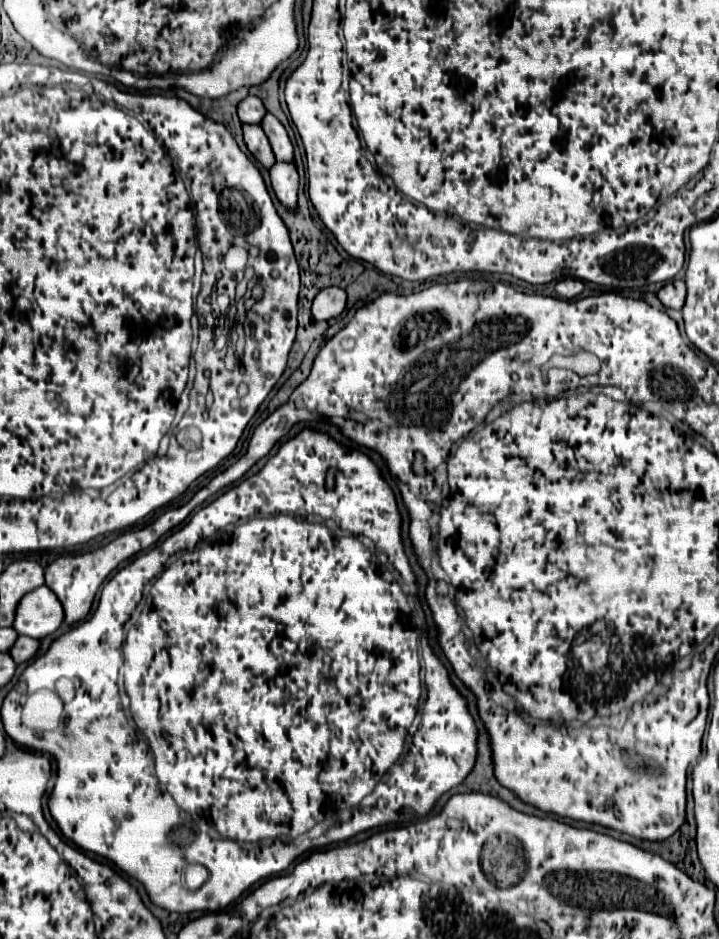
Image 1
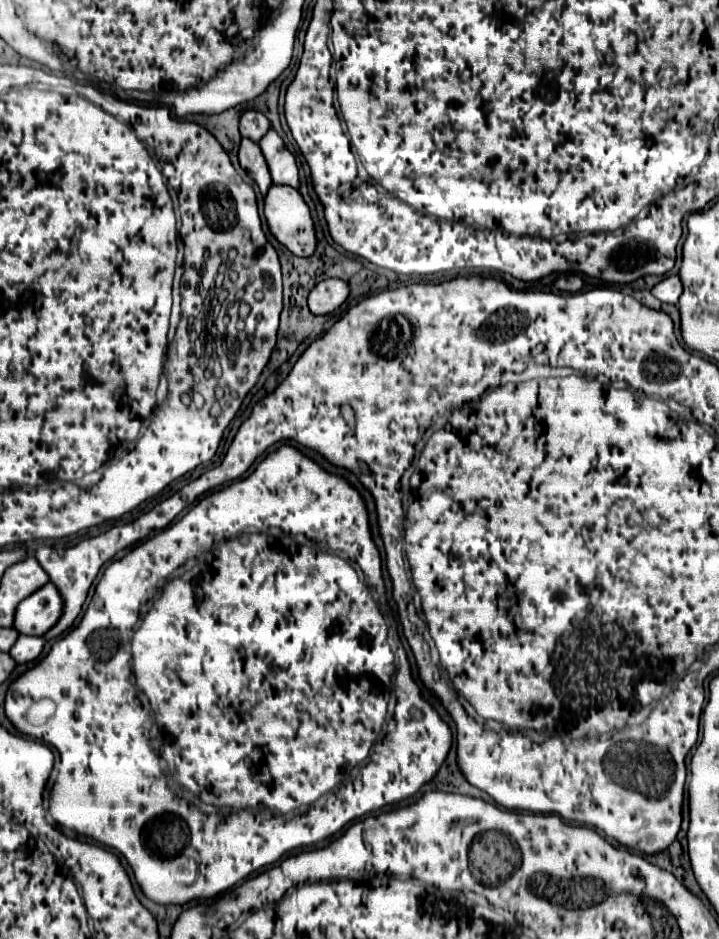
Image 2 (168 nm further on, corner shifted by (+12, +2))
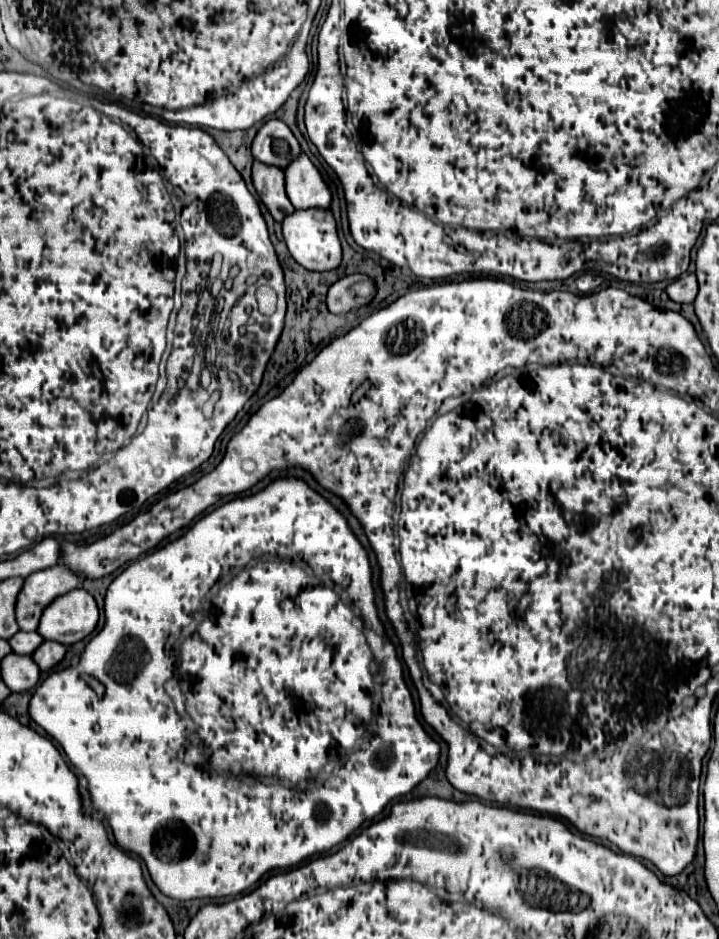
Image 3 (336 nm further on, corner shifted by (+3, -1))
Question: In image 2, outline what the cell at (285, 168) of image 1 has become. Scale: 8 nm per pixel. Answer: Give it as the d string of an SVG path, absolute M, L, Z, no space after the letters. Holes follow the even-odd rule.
M272 186L268 190L268 196L264 198L264 214L268 220L268 228L274 234L274 238L286 246L294 256L312 256L316 252L316 230L314 230L314 220L310 216L310 208L304 202L302 194L294 188L284 188L284 186Z

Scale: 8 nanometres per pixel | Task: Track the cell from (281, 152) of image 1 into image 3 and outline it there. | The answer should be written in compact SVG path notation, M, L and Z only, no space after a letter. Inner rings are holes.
M299 153L297 159L291 159L285 167L285 189L293 207L327 209L331 203L331 193L321 179L321 173L305 153Z

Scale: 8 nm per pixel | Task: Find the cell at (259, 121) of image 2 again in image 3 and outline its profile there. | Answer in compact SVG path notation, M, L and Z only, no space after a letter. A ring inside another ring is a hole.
M269 119L261 125L253 139L253 157L275 167L285 167L301 151L289 127L279 119Z

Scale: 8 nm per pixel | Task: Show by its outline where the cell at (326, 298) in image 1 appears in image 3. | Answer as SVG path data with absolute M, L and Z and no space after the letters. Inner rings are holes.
M347 275L335 281L327 293L327 309L335 315L367 305L375 297L375 283L367 275Z

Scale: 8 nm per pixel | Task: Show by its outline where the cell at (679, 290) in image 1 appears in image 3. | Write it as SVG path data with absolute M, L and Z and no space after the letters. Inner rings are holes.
M683 273L665 291L667 291L669 299L673 299L677 303L693 303L697 297L697 279L693 273Z

